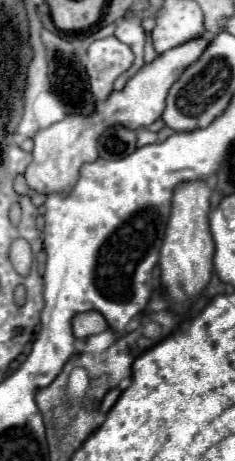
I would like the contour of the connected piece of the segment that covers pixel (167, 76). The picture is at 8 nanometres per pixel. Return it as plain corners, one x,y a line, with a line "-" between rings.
196,36
172,50
162,52
150,64
142,66
122,90
114,90
106,100
96,102
90,114
68,114
64,120
40,130
34,136
34,150
32,150
32,164
26,168
26,182
30,188
52,194
52,192
68,192
74,182
78,180
78,170
84,162
94,162
98,158
98,138
118,124
126,128
144,128
158,120
166,108
166,94
172,88
174,80
182,76
182,72
202,56
206,44
210,44
212,36

